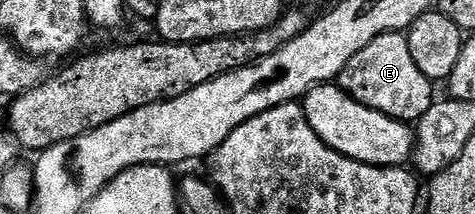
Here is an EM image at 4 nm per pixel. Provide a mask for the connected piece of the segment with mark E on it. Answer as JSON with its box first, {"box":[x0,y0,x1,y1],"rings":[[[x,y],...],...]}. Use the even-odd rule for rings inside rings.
{"box":[338,32,434,123],"rings":[[[403,32],[378,35],[366,43],[366,47],[346,63],[338,84],[358,103],[405,123],[416,123],[430,111],[434,102],[433,82],[418,71],[418,63],[414,63],[414,55],[410,55],[410,43]]]}

